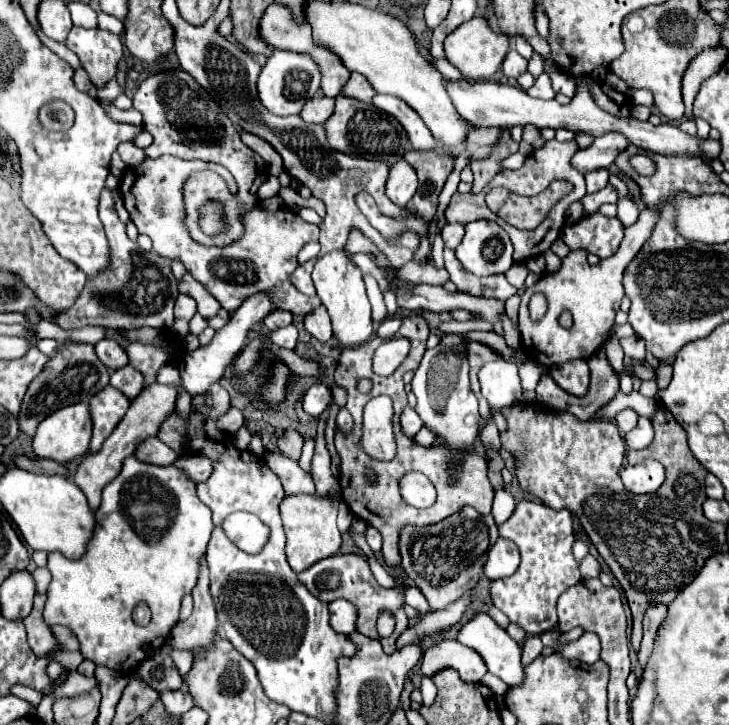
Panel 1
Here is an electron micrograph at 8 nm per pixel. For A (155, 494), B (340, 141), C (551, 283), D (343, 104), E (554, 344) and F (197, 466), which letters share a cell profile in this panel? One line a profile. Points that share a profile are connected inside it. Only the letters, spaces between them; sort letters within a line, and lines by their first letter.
A
B D
C E
F

